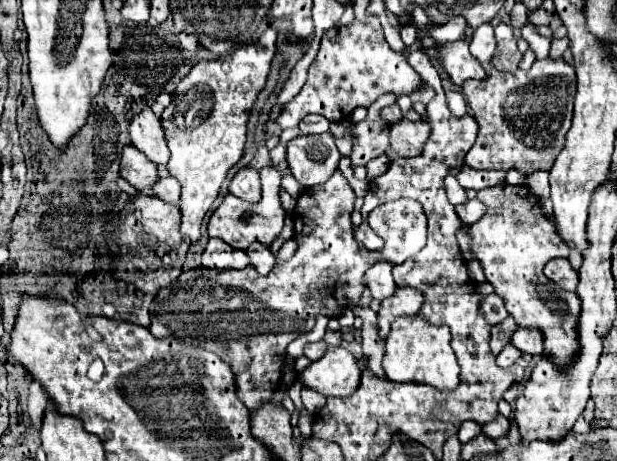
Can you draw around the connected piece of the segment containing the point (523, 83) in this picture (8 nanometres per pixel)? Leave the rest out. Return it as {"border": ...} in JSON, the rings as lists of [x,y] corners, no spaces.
{"border":[[[483,23],[475,29],[471,39],[471,53],[481,61],[487,77],[463,83],[463,95],[469,103],[471,115],[479,123],[479,135],[475,145],[465,155],[465,165],[473,169],[519,169],[531,173],[537,169],[549,171],[555,157],[565,145],[565,133],[571,127],[573,99],[575,99],[575,69],[563,59],[535,61],[529,71],[517,69],[515,73],[503,73],[491,63],[497,49],[491,23]]]}

